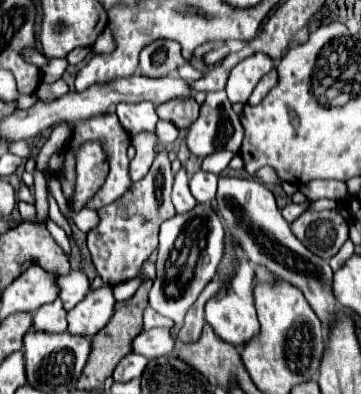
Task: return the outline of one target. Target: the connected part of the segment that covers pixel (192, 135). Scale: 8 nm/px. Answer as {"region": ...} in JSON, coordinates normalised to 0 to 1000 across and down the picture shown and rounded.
{"region":[[[620,228],[576,234],[554,269],[548,305],[526,320],[515,365],[537,396],[576,396],[598,381],[659,386],[676,350],[659,289],[643,279]]]}

